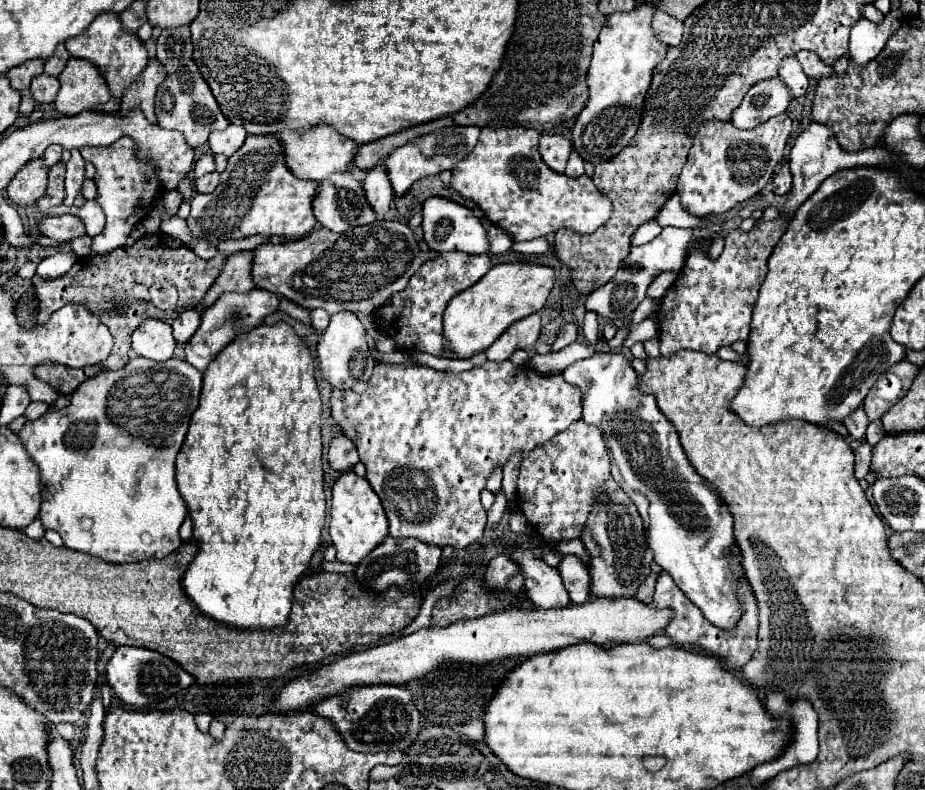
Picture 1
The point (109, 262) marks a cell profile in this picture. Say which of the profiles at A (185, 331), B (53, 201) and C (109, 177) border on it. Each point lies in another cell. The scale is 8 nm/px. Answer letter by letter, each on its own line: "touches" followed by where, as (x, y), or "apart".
A: touches (183, 311)
B: apart
C: touches (109, 252)

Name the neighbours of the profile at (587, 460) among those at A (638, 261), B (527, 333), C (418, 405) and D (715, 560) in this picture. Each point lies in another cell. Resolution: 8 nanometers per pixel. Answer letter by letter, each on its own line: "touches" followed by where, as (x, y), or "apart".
A: apart
B: apart
C: touches (551, 438)
D: touches (603, 439)

